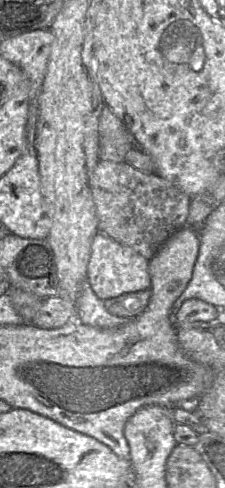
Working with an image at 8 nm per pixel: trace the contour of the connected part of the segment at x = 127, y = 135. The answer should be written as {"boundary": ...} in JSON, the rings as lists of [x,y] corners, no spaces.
{"boundary":[[[105,105],[99,117],[99,159],[126,162],[134,137],[123,122]]]}

